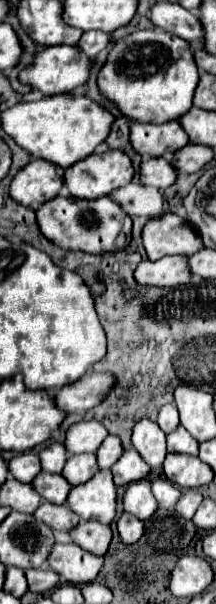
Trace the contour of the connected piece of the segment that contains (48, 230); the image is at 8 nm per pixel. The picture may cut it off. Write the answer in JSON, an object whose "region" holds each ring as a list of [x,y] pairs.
{"region":[[[108,195],[92,201],[76,199],[76,197],[56,197],[46,201],[36,211],[36,219],[42,235],[62,249],[76,249],[98,255],[98,253],[122,251],[130,243],[132,221],[122,211],[122,207],[114,203]]]}

